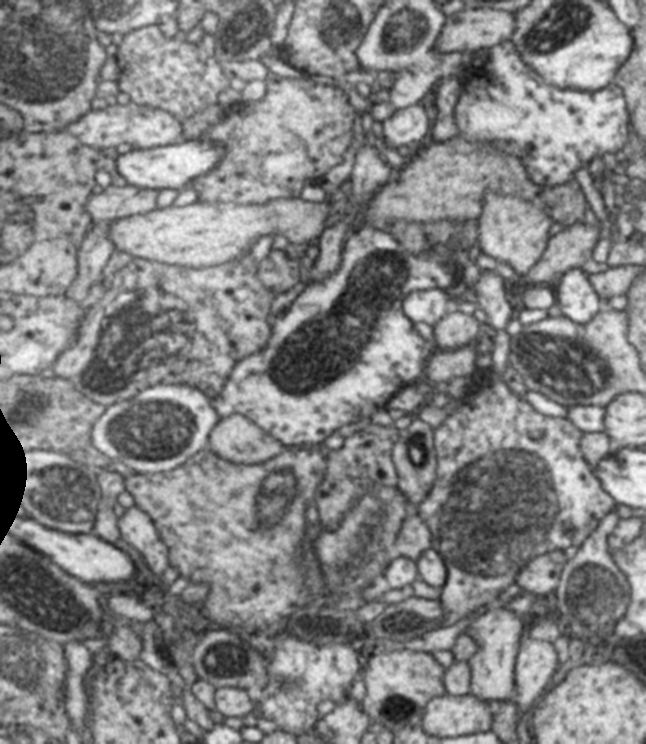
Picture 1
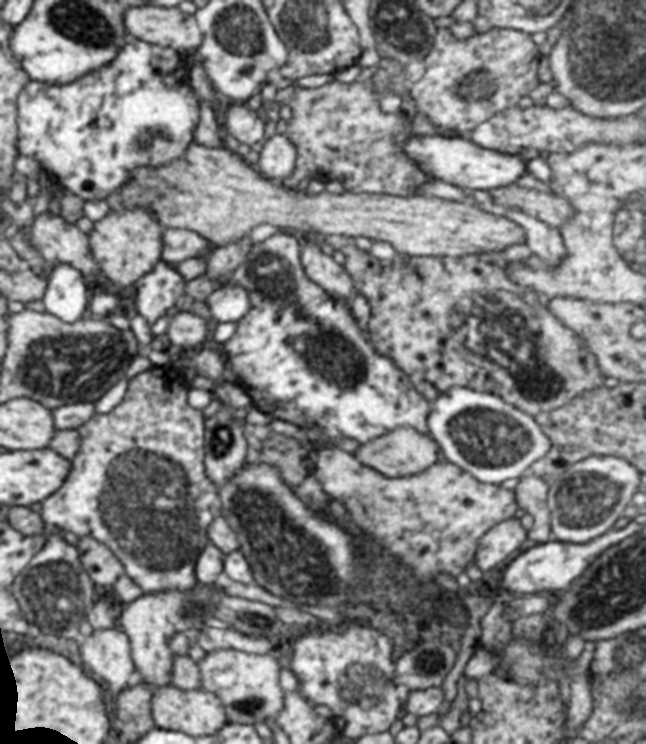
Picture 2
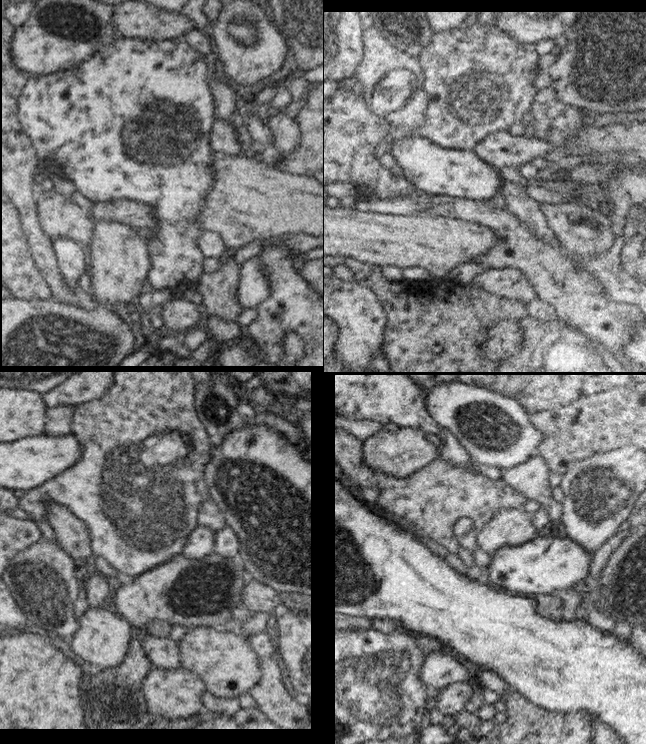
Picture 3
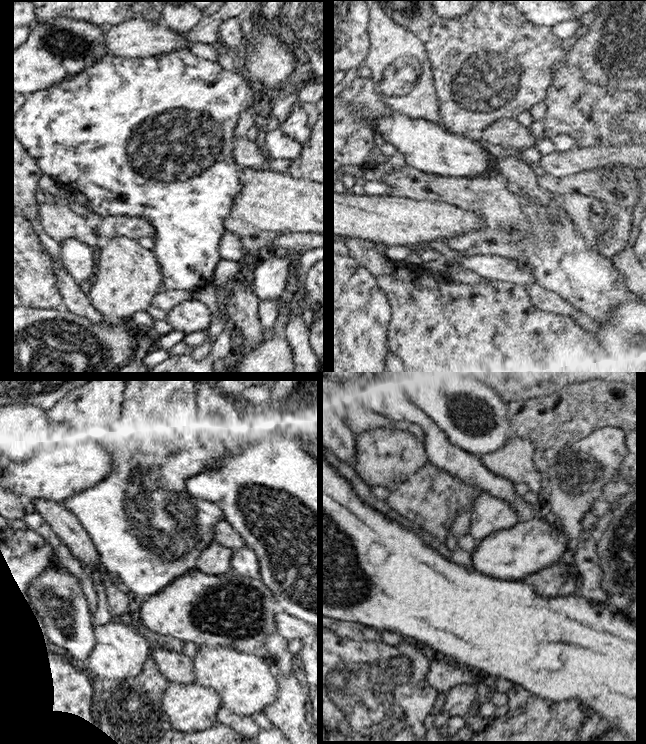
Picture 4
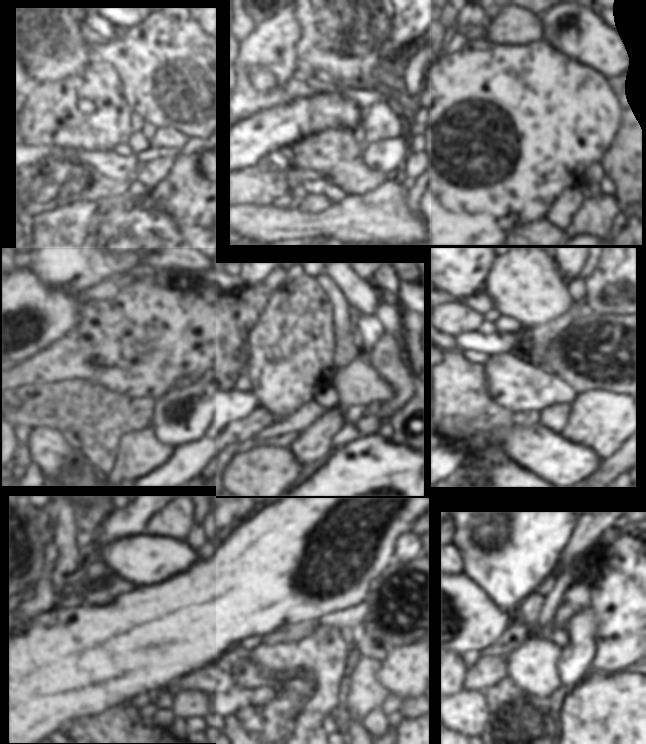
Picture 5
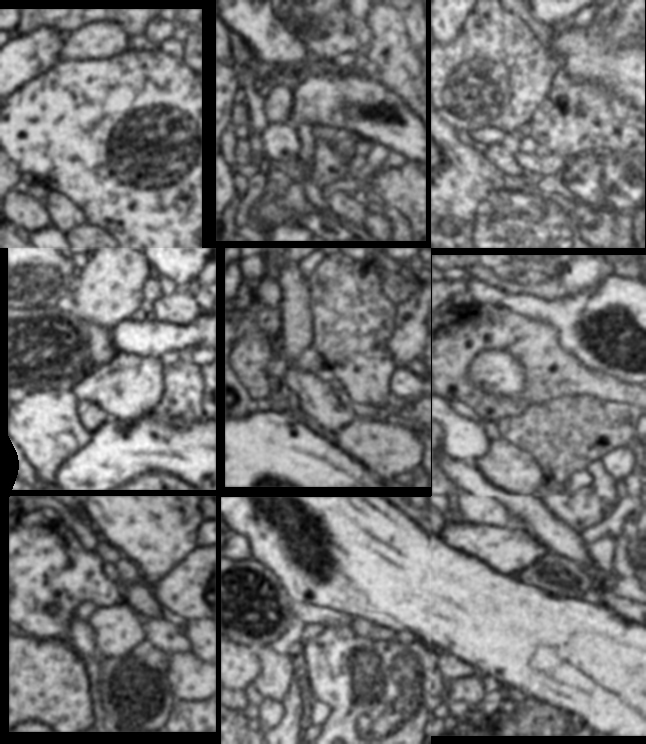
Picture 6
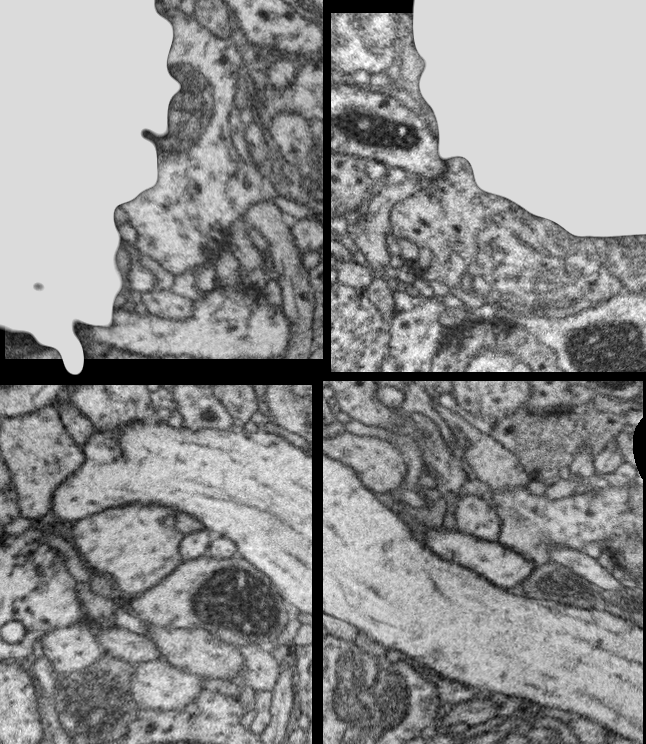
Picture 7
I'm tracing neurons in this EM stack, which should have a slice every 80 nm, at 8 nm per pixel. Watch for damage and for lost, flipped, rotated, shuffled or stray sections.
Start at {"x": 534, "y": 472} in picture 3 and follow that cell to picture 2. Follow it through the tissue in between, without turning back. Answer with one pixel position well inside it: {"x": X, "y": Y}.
{"x": 531, "y": 494}

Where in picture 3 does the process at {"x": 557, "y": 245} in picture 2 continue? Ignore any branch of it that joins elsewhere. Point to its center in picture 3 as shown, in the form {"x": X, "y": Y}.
{"x": 527, "y": 211}

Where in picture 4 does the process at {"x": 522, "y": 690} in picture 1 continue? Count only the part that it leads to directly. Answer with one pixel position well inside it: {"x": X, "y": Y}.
{"x": 118, "y": 654}

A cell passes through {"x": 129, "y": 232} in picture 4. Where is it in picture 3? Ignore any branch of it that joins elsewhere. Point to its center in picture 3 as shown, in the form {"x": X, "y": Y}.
{"x": 134, "y": 215}

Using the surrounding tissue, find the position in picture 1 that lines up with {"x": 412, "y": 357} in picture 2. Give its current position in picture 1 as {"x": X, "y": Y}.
{"x": 228, "y": 357}

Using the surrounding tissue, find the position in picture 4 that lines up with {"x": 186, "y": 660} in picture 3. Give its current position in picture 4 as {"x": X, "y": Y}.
{"x": 205, "y": 680}

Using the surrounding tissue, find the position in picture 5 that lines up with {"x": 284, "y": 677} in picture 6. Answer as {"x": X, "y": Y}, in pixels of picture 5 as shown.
{"x": 362, "y": 680}

